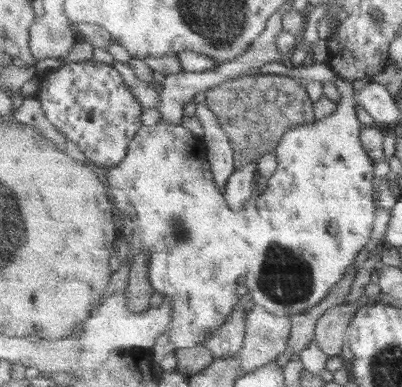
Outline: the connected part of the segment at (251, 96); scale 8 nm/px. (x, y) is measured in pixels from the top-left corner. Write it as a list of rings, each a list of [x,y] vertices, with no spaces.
[[[261,74],[231,80],[208,91],[206,103],[218,115],[218,120],[231,137],[237,170],[253,161],[260,161],[266,153],[276,154],[286,133],[297,125],[317,120],[315,102],[305,83],[284,75]]]

